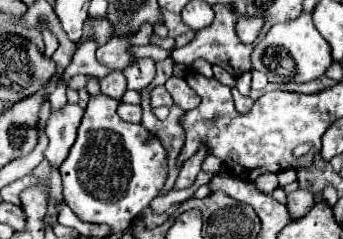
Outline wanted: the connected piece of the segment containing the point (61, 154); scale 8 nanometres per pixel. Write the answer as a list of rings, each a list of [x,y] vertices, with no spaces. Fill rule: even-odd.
[[[66,105],[64,109],[50,113],[50,119],[44,129],[50,139],[50,145],[44,155],[52,169],[58,169],[64,163],[70,147],[74,145],[76,129],[80,125],[82,113],[84,111],[78,105]]]

